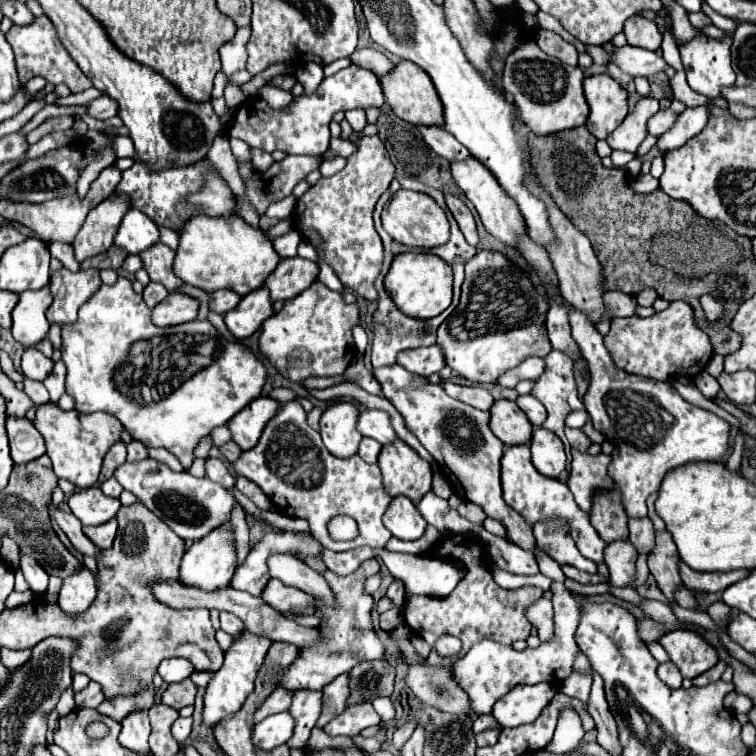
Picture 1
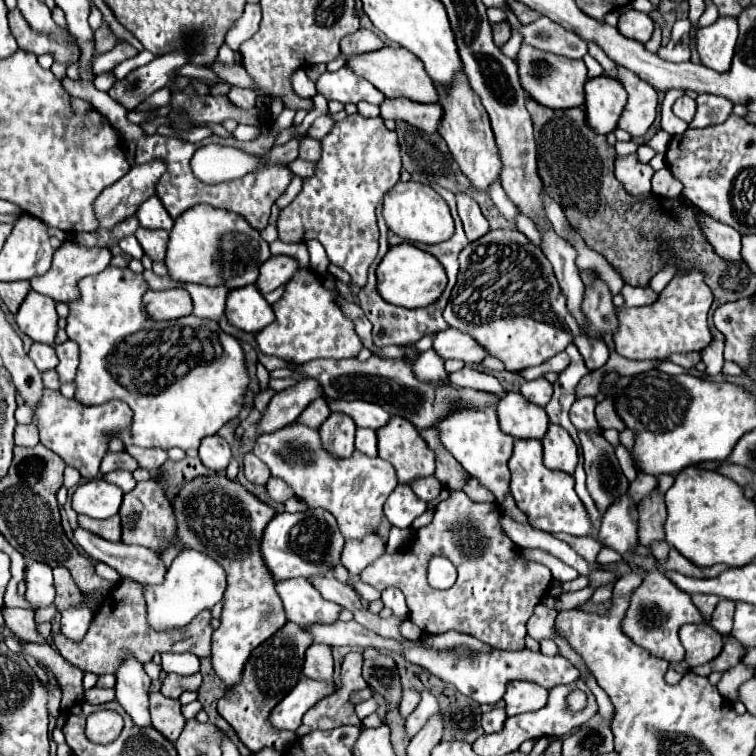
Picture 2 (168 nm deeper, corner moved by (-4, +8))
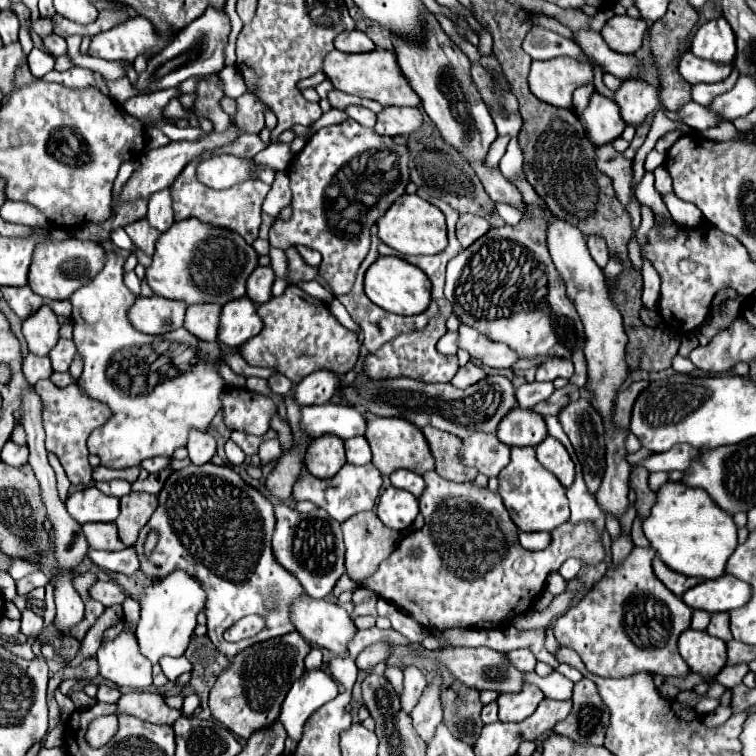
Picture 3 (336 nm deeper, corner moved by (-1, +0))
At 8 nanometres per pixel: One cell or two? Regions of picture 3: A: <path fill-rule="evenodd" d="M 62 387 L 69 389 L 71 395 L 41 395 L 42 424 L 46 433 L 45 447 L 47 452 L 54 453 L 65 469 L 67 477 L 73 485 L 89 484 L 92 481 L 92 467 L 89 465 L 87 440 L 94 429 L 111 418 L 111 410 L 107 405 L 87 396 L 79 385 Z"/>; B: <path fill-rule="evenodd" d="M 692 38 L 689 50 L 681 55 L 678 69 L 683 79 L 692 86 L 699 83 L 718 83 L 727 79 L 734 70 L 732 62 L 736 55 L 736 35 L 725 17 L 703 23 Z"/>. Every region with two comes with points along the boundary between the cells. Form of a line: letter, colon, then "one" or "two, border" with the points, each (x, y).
A: one
B: two, border (689, 50), (700, 58), (714, 60), (717, 63), (731, 64)

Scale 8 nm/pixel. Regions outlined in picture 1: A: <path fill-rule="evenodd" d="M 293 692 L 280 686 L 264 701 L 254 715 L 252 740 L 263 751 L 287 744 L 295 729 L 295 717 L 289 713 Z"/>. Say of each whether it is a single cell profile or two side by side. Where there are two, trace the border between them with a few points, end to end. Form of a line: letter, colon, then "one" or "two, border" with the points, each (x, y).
A: two, border (288, 710), (267, 715), (255, 724)

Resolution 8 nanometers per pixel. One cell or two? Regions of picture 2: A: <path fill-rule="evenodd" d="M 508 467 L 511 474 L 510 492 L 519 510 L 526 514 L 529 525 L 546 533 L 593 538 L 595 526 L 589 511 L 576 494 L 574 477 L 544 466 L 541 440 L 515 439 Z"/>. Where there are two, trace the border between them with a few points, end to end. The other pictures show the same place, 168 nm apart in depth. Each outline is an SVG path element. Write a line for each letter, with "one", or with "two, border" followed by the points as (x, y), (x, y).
A: one

